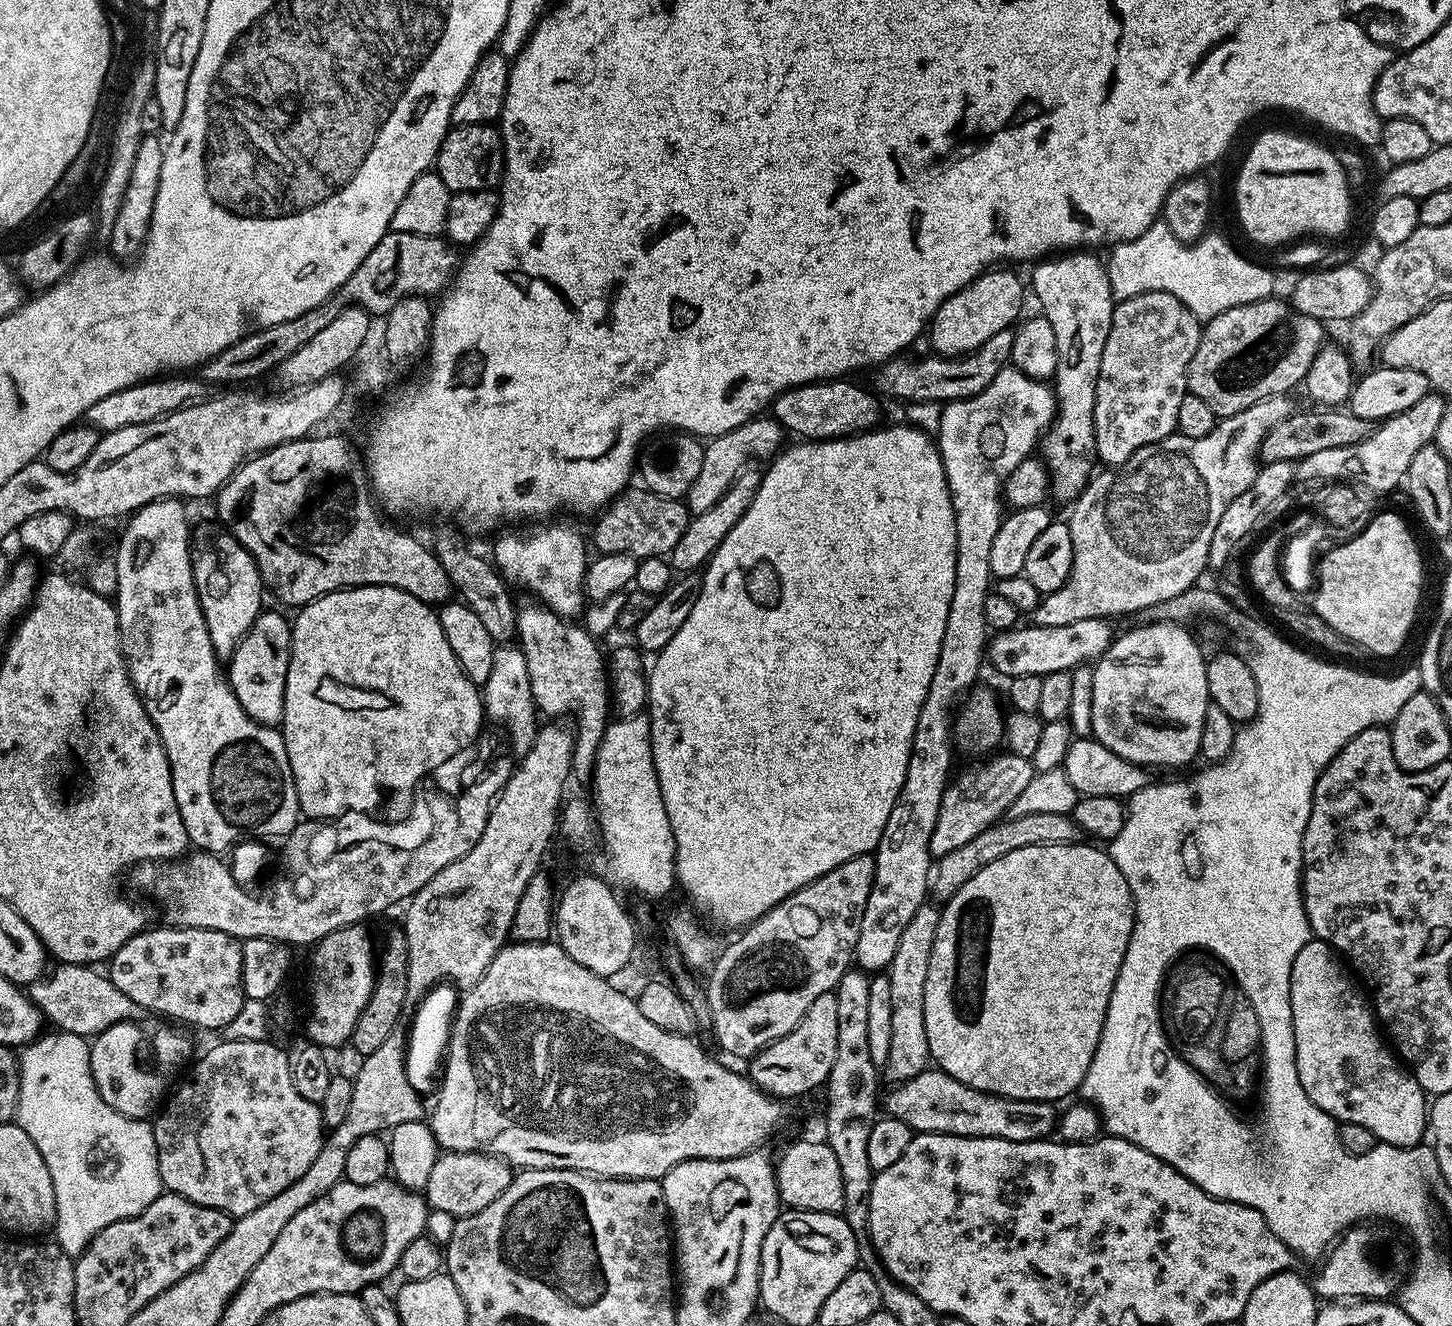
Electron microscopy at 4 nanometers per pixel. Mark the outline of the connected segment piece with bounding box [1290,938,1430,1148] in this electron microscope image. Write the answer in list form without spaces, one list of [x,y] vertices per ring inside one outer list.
[[[1309,940],[1302,950],[1298,950],[1298,958],[1294,958],[1294,966],[1290,970],[1290,1010],[1296,1069],[1302,1090],[1306,1090],[1309,1098],[1322,1111],[1330,1114],[1333,1120],[1346,1124],[1358,1122],[1358,1126],[1366,1126],[1366,1130],[1370,1130],[1379,1143],[1395,1148],[1417,1147],[1430,1128],[1429,1097],[1422,1086],[1418,1086],[1411,1071],[1398,1059],[1397,1053],[1386,1043],[1373,1005],[1363,991],[1360,993],[1356,989],[1357,981],[1351,975],[1348,977],[1344,968],[1345,961],[1325,940]]]

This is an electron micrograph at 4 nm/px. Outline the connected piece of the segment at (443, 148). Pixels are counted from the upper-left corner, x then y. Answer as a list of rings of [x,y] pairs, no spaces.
[[[492,124],[449,127],[440,143],[434,170],[453,194],[495,189],[504,175],[504,143],[500,141],[499,127]]]

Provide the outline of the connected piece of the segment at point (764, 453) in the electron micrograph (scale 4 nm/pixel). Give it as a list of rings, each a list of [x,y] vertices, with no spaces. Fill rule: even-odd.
[[[761,414],[726,434],[711,437],[704,444],[702,470],[698,470],[698,478],[694,478],[686,497],[689,513],[697,516],[710,510],[710,506],[714,506],[714,502],[718,502],[718,498],[722,498],[722,494],[730,490],[734,478],[743,468],[749,467],[753,462],[760,462],[756,460],[771,461],[781,451],[785,443],[784,436],[786,437],[786,432],[779,421],[771,415]]]

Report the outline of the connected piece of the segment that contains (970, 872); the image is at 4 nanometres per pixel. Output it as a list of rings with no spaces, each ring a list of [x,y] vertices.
[[[1026,814],[1006,818],[992,827],[982,830],[978,838],[970,838],[966,846],[952,850],[950,854],[939,857],[934,864],[934,875],[930,880],[931,895],[937,901],[947,902],[982,866],[990,866],[994,858],[1002,858],[1002,854],[1010,854],[1010,850],[1022,850],[1022,846],[1046,846],[1047,844],[1075,844],[1081,839],[1080,827],[1072,820],[1071,815],[1062,814]]]

